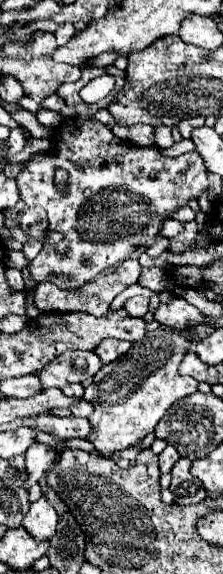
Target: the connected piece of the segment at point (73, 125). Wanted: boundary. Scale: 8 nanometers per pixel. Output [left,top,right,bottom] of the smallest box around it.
[17,65,207,289]

